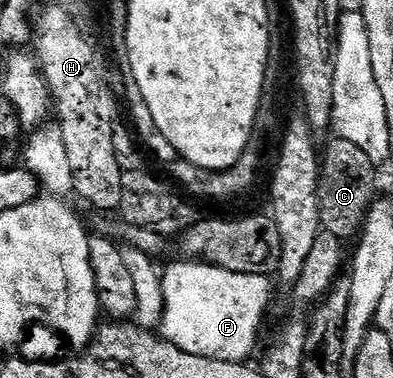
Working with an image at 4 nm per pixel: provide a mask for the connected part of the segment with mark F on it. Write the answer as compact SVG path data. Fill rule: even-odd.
M182 262L174 264L161 273L165 313L162 315L161 331L165 339L171 340L180 350L197 356L211 356L217 360L246 362L254 352L266 307L270 304L270 276L240 274L217 264L205 262Z

